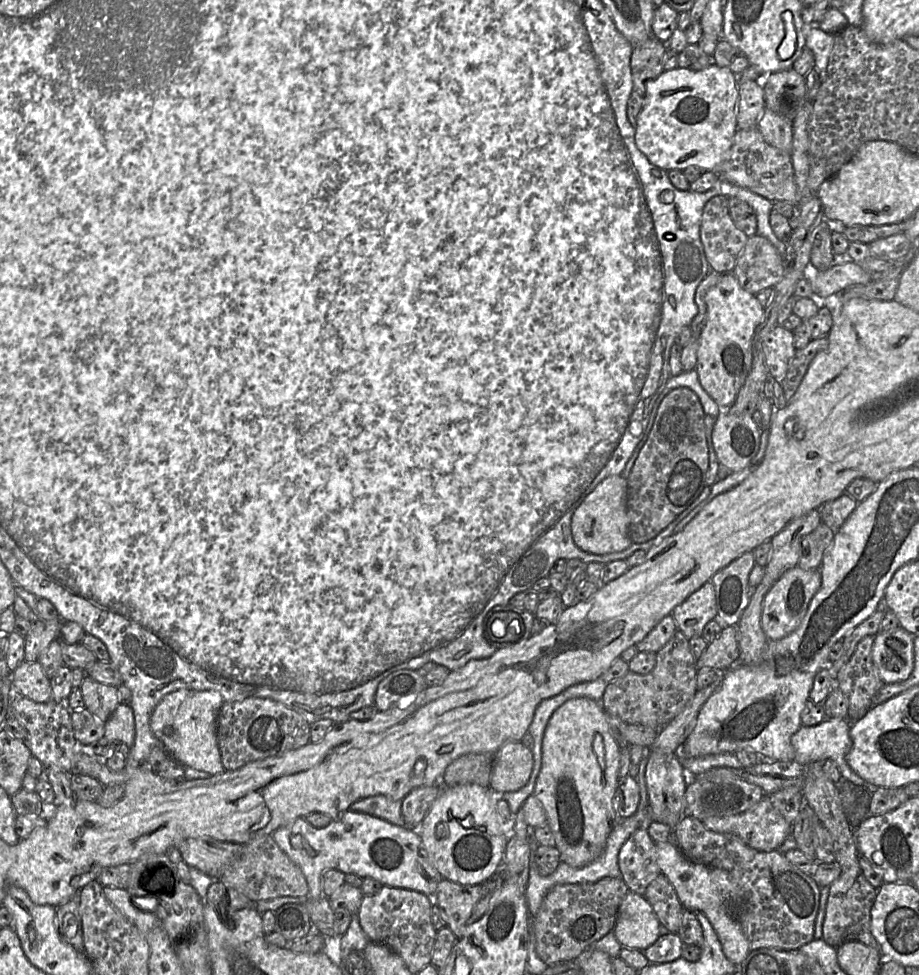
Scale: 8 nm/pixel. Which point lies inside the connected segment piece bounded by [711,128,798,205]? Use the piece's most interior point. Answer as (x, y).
(751, 162)

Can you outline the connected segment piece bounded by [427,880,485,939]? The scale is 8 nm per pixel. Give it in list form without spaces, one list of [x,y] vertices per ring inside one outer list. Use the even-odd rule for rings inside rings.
[[[441,880],[433,896],[427,896],[431,905],[436,905],[443,912],[443,919],[446,923],[446,928],[451,930],[454,935],[460,939],[468,925],[468,920],[471,916],[474,906],[477,904],[483,895],[485,885],[461,885],[448,880]]]

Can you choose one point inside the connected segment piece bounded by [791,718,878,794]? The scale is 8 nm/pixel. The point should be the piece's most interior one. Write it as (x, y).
(830, 739)

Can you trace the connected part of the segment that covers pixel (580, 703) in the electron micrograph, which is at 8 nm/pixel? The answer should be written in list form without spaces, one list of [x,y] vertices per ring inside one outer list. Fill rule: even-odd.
[[[590,698],[567,700],[553,712],[547,723],[542,740],[542,765],[533,796],[543,807],[561,861],[571,867],[580,868],[596,860],[603,853],[616,823],[625,819],[617,817],[612,802],[619,780],[620,752],[609,729],[606,713],[599,702]]]

